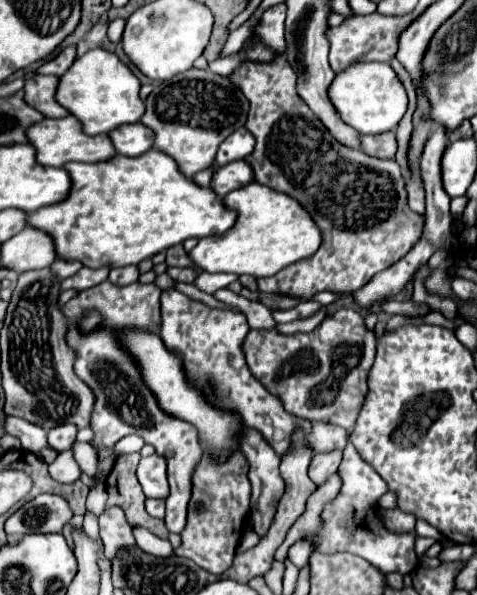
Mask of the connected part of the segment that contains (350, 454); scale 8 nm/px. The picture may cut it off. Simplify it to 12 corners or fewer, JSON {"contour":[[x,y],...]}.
{"contour":[[347,440],[343,486],[325,506],[323,554],[351,552],[383,574],[417,568],[415,534],[377,518],[383,478]]}

